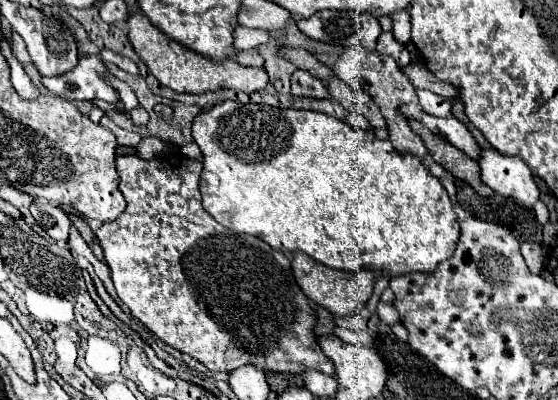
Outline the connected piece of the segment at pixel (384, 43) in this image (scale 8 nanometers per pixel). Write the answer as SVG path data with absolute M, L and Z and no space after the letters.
M382 32L380 38L378 38L378 48L376 48L380 54L386 54L386 56L392 56L396 60L396 64L400 68L408 66L410 64L410 54L406 50L406 46L402 46L400 42L394 40L392 32Z

